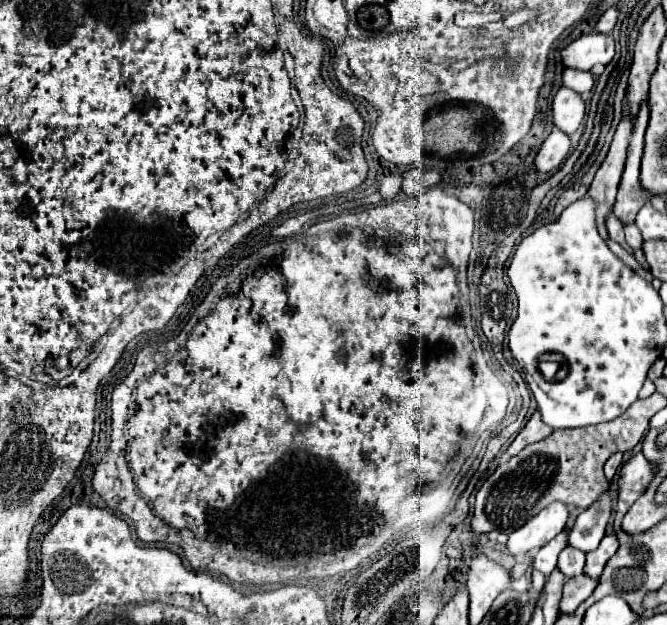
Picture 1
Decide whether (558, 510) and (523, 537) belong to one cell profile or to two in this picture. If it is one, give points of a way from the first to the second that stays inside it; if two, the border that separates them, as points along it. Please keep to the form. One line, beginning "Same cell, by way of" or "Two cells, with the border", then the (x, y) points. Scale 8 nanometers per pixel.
Same cell, by way of (542, 530)

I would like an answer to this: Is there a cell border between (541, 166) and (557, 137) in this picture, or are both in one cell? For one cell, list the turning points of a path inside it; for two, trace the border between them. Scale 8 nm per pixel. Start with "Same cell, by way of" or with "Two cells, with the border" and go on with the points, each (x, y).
Same cell, by way of (548, 152)

